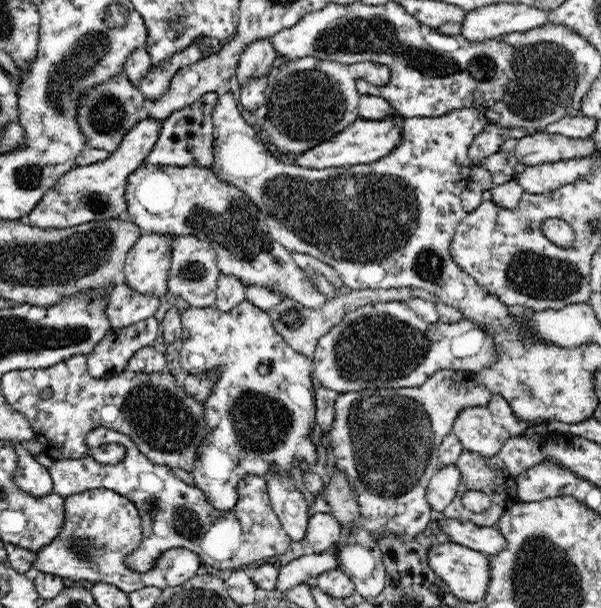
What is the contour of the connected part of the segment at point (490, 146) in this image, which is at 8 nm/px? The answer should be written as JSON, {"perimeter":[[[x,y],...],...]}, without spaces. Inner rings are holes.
{"perimeter":[[[488,121],[484,130],[474,137],[468,157],[473,162],[475,169],[480,169],[480,164],[484,164],[486,158],[498,152],[508,138],[518,140],[526,135],[528,131],[525,128],[502,128]]]}

